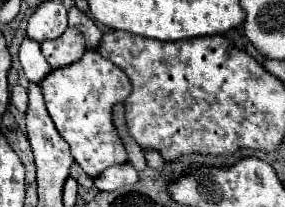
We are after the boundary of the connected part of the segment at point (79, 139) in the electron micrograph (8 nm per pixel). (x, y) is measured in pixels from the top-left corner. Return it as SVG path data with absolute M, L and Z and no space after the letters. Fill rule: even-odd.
M87 49L79 61L51 71L39 87L57 131L69 143L73 159L87 175L97 177L107 167L127 161L125 147L111 121L111 107L131 93L131 83L119 67L103 59L97 51Z

